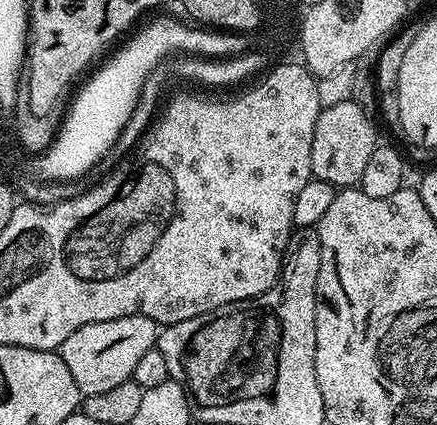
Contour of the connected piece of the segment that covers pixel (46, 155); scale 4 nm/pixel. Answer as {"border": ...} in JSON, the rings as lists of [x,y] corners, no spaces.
{"border":[[[151,22],[140,34],[132,33],[126,39],[128,42],[80,88],[75,103],[70,103],[54,142],[38,155],[38,177],[66,182],[68,178],[76,178],[93,168],[93,164],[109,152],[121,128],[125,128],[129,116],[135,111],[145,80],[168,56],[176,52],[187,56],[235,56],[248,49],[242,33],[191,26],[182,26],[179,22]]]}

